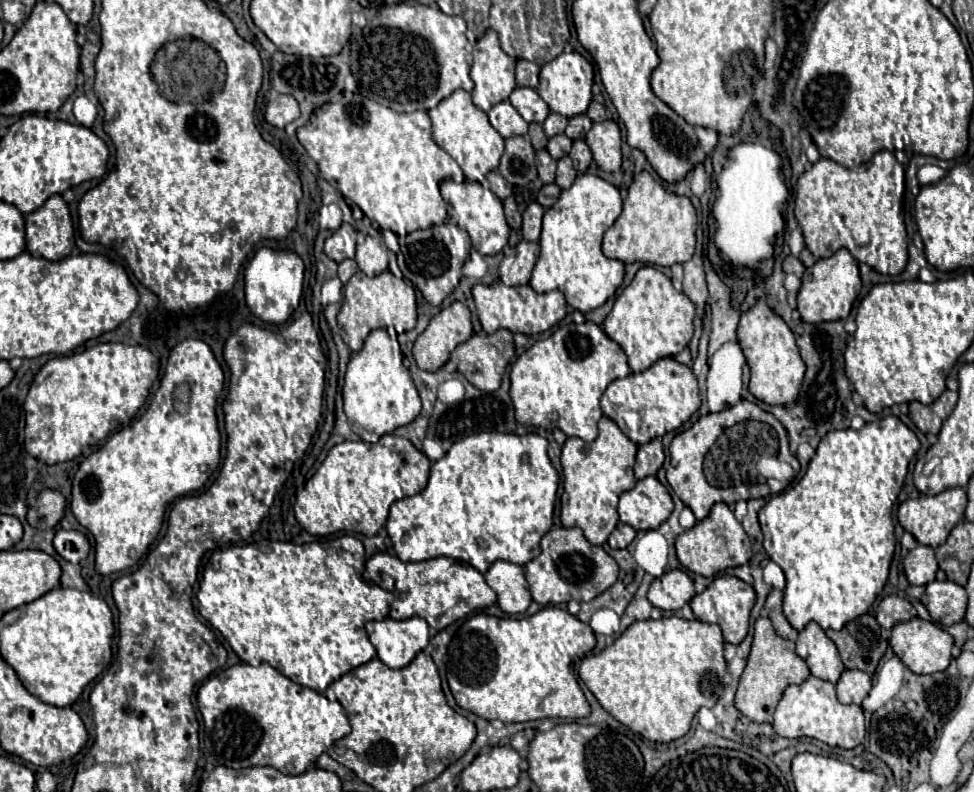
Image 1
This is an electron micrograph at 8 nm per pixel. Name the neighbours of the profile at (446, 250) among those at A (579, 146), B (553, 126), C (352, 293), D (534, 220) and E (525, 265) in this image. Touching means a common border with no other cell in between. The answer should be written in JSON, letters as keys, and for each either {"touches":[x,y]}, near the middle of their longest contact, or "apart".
{"A":"apart","B":"apart","C":{"touches":[409,282]},"D":"apart","E":"apart"}

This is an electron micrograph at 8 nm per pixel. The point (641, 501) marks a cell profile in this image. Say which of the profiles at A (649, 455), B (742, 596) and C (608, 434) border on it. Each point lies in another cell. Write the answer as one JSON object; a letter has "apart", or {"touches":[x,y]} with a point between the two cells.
{"A":{"touches":[646,476]},"B":"apart","C":{"touches":[619,499]}}

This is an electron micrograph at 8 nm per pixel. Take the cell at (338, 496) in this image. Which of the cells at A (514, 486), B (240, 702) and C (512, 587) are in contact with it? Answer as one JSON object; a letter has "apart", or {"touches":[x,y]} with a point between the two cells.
{"A":{"touches":[408,496]},"B":"apart","C":"apart"}

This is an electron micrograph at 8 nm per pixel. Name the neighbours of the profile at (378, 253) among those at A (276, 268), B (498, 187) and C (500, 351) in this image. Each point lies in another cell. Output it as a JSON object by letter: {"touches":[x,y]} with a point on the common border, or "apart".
{"A":"apart","B":"apart","C":"apart"}

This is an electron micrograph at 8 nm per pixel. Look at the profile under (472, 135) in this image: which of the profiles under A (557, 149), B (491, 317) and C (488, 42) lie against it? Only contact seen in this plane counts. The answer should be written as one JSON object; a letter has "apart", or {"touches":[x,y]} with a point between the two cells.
{"A":"apart","B":"apart","C":{"touches":[475,104]}}

